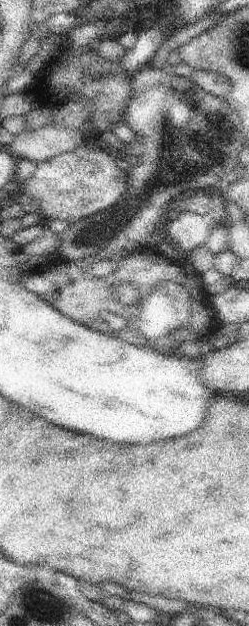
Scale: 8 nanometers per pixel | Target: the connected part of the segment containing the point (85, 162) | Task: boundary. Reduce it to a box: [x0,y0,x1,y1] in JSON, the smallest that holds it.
[20,144,128,224]

